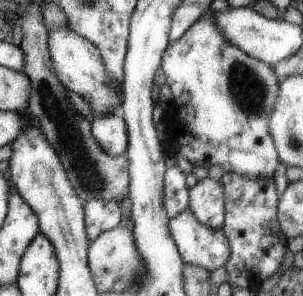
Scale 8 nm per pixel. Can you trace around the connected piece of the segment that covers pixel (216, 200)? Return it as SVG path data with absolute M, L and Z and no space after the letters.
M207 176L189 190L188 209L210 229L221 229L226 217L226 205L224 186L220 180Z

